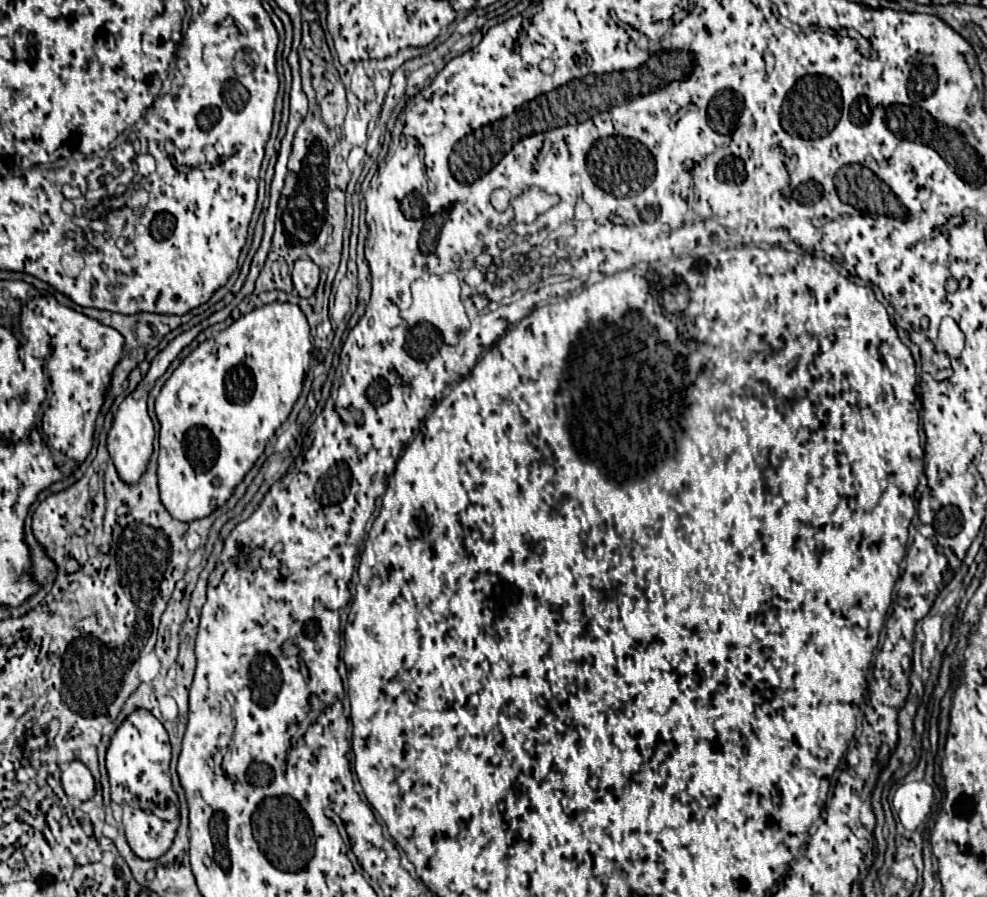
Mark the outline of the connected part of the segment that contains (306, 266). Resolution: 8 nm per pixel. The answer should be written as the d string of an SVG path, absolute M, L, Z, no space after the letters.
M300 257L296 261L294 271L292 271L292 281L300 297L310 297L316 291L318 277L320 277L320 269L310 257Z

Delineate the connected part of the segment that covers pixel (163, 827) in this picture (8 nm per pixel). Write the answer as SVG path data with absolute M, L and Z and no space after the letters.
M144 707L134 709L120 723L116 733L112 735L112 741L106 751L106 769L108 769L108 779L110 779L110 797L116 805L122 807L122 825L126 831L128 845L142 859L156 859L156 857L164 855L170 849L172 839L176 835L176 829L178 829L178 823L180 823L178 819L166 821L166 819L158 817L152 809L148 809L152 805L164 805L166 799L170 799L178 805L178 797L176 797L172 783L170 783L168 767L170 767L170 741L168 741L168 733L164 729L164 725L148 709L144 709Z

